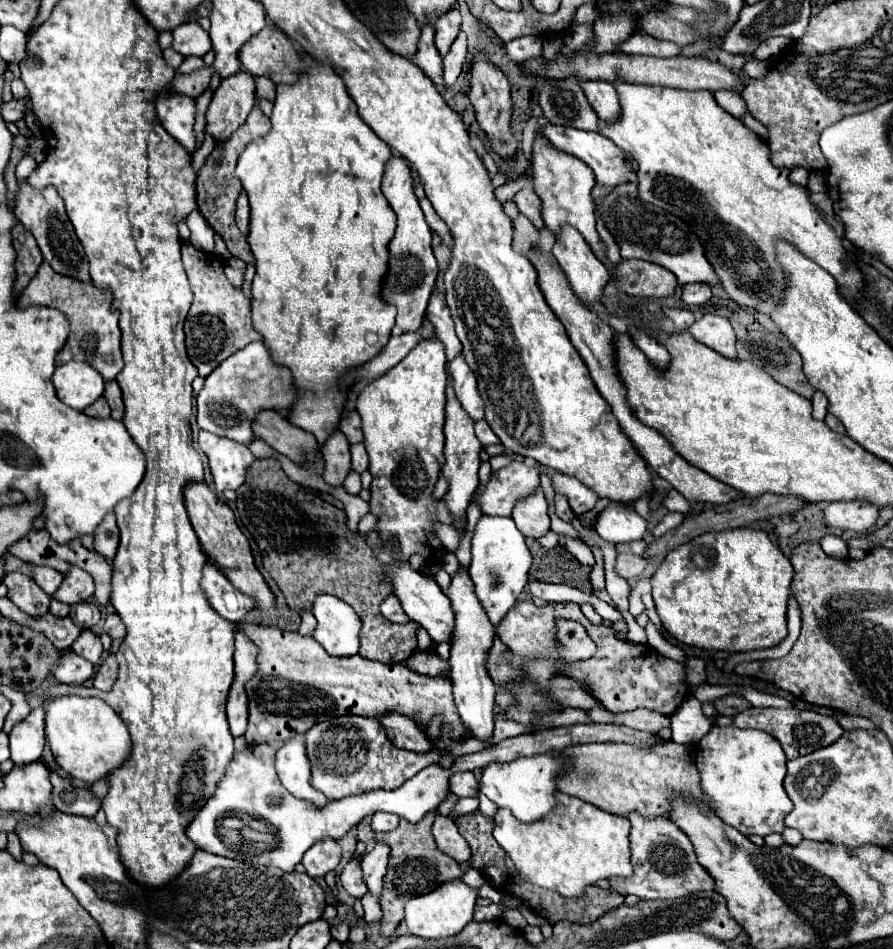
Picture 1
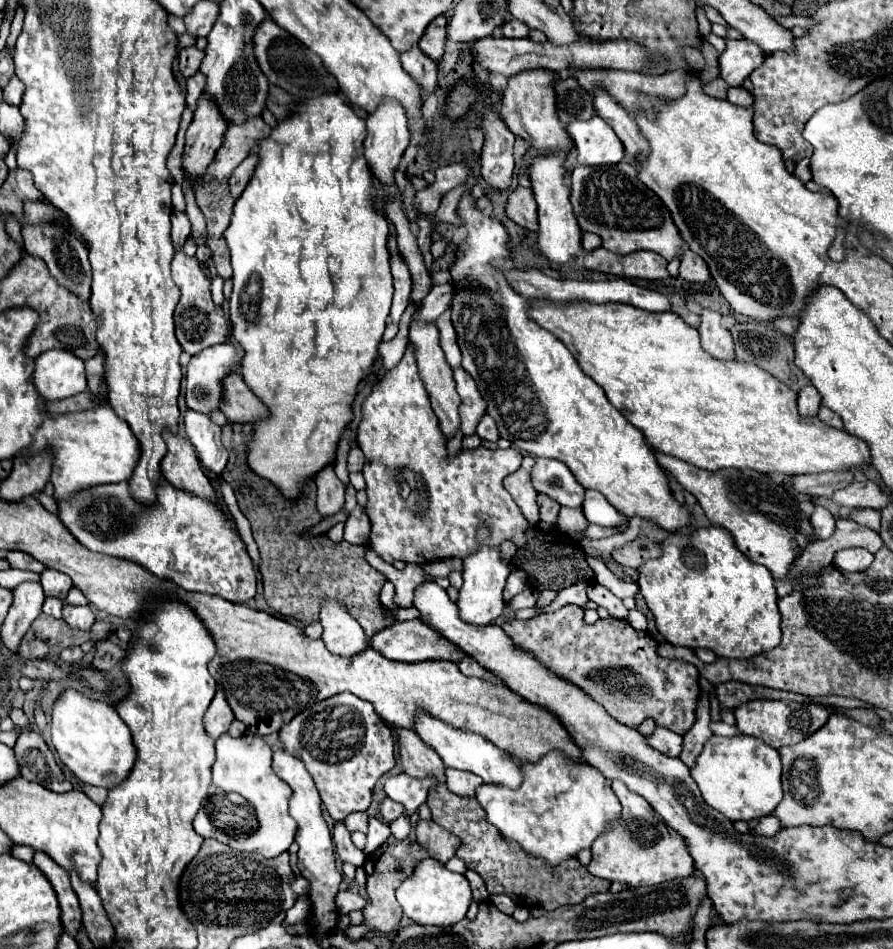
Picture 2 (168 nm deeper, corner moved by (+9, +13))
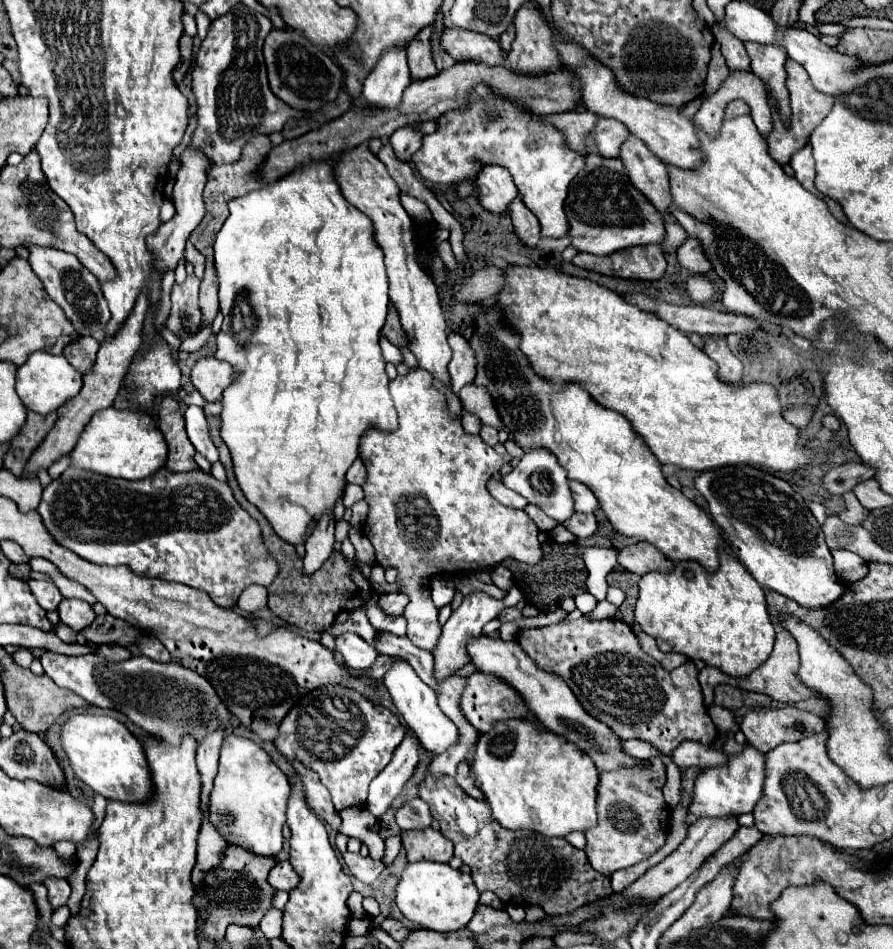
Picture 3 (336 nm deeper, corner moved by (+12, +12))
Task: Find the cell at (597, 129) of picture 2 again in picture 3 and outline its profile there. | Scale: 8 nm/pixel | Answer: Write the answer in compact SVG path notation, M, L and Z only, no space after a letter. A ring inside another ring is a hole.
M598 117L594 129L590 131L590 137L592 137L594 147L596 147L596 151L600 155L604 155L604 157L618 157L620 145L628 137L628 129L620 121L616 121L616 119Z

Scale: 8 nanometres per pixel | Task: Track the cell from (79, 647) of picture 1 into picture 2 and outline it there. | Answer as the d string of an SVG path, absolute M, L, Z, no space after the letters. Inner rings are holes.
M65 604L63 606L63 620L69 626L81 628L81 630L89 630L93 626L93 622L95 622L95 614L91 612L89 606L71 606L71 604Z

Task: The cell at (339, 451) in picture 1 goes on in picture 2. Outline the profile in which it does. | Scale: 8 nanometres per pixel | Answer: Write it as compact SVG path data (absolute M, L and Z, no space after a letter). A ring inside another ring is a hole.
M325 466L317 474L315 484L317 484L317 510L319 514L323 514L321 518L335 516L345 504L345 486L337 480L333 466Z

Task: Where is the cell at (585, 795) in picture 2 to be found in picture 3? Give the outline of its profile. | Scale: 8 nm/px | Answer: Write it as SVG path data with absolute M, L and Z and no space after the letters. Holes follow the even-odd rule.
M530 721L496 723L492 731L482 733L476 741L472 777L492 809L492 819L506 829L528 829L544 837L568 837L572 831L596 827L596 787L600 773L592 759L588 759L574 743L568 743L550 731L536 731Z

